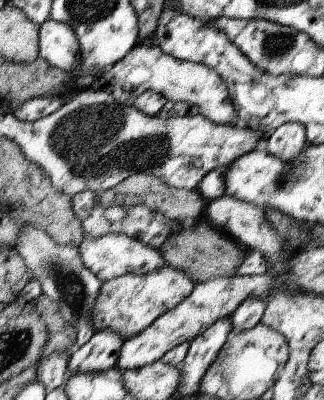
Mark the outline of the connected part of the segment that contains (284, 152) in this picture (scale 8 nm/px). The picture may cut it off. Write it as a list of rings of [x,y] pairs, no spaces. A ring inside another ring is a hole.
[[[285,123],[268,134],[263,145],[269,154],[280,157],[287,162],[296,160],[307,144],[307,135],[302,124]]]

